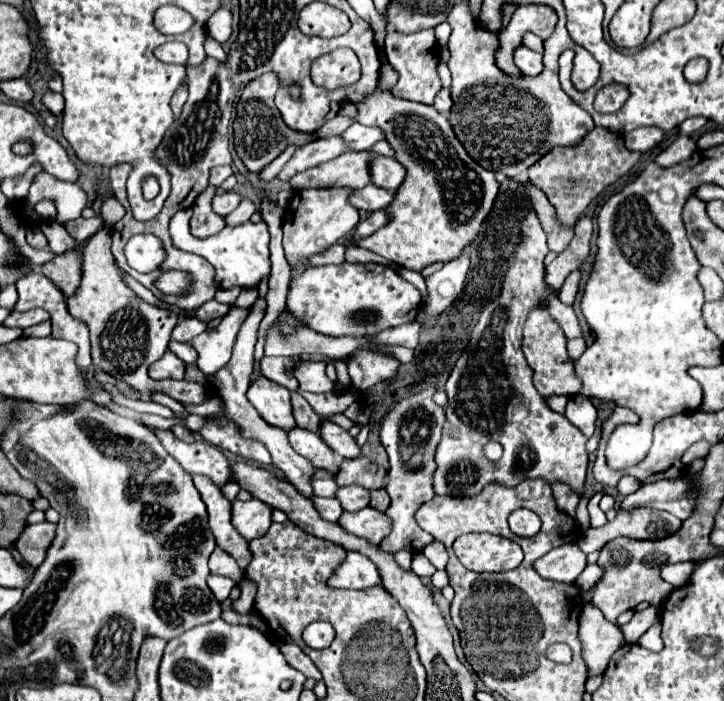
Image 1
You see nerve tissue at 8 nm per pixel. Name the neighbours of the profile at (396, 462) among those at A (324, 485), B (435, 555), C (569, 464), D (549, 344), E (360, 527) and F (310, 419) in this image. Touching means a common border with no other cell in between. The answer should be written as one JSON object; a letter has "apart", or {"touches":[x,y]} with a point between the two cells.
{"A":"apart","B":{"touches":[426,545]},"C":{"touches":[435,466]},"D":"apart","E":{"touches":[391,527]},"F":"apart"}

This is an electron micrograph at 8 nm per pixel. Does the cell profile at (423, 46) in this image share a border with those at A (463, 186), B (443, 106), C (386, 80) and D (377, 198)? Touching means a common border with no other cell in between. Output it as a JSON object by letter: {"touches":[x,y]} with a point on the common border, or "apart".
{"A":{"touches":[409,100]},"B":{"touches":[435,95]},"C":{"touches":[395,74]},"D":"apart"}

